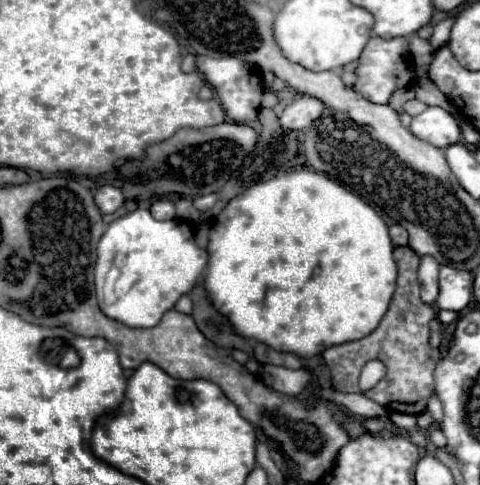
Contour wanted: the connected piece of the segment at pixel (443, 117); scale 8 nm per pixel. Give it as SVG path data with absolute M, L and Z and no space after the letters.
M427 107L423 113L415 115L411 133L435 147L449 147L463 137L457 119L441 107Z

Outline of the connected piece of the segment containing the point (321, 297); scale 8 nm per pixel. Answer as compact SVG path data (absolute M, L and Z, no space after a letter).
M310 168L295 169L290 172L278 174L273 179L258 181L257 185L249 187L245 193L233 197L227 207L217 215L213 227L211 227L211 237L209 237L209 263L207 263L207 273L203 279L205 289L209 291L213 305L227 315L227 319L237 327L237 333L243 337L253 337L261 343L267 343L269 347L277 351L289 351L297 353L301 357L313 357L323 353L327 347L357 341L367 337L383 319L383 315L389 309L393 291L395 291L395 281L397 281L397 265L393 259L393 243L389 237L389 227L387 223L373 211L373 205L355 193L347 185L341 185L339 181L331 179L329 175L323 175Z

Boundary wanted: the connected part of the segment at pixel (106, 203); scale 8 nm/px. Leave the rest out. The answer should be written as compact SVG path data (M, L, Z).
M111 185L99 187L97 193L95 193L95 205L99 207L99 211L101 211L103 215L107 215L107 213L115 213L115 211L123 205L123 201L125 201L123 193L121 193L119 189L111 187Z

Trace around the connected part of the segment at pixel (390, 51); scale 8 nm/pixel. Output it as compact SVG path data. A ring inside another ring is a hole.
M371 37L361 53L361 65L355 73L359 77L355 87L361 95L365 95L365 99L373 103L387 103L395 89L405 87L405 73L411 75L411 71L407 69L407 39L399 37L385 41L381 37Z

